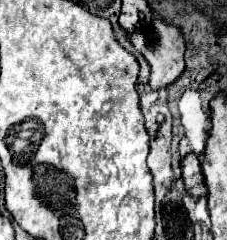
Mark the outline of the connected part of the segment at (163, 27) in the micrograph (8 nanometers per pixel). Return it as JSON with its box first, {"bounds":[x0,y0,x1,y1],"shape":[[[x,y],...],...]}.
{"bounds":[130,18,184,90],"shape":[[[152,18],[148,28],[136,28],[130,34],[136,50],[150,64],[150,86],[160,90],[172,84],[184,72],[184,38],[178,26]]]}

